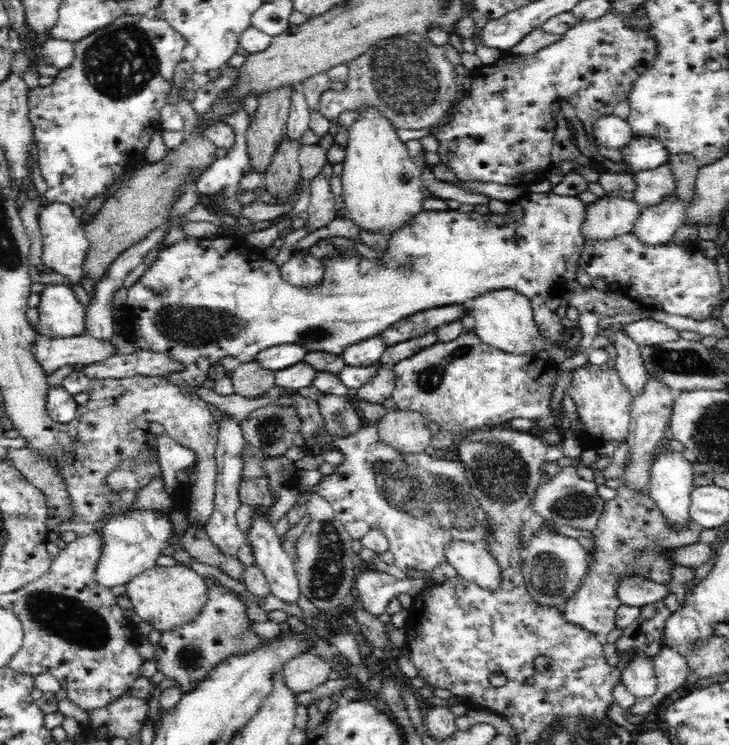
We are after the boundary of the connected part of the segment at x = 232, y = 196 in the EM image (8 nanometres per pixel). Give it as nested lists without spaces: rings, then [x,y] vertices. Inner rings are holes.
[[[234,99],[233,104],[235,104],[235,112],[233,114],[227,115],[223,122],[228,124],[234,130],[234,145],[227,150],[227,156],[224,156],[224,158],[218,158],[210,167],[206,169],[206,172],[201,174],[197,178],[195,184],[200,193],[209,195],[221,194],[223,196],[223,203],[227,206],[227,210],[229,210],[231,214],[236,213],[239,215],[241,212],[241,204],[238,202],[238,184],[240,184],[244,174],[247,173],[245,168],[250,165],[246,134],[251,124],[251,118],[244,111],[244,104],[234,101]]]

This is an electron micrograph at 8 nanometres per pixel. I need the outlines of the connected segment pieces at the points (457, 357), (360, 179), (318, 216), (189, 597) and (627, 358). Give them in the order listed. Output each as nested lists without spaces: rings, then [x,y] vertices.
[[[473,328],[469,331],[463,330],[450,342],[435,342],[410,358],[398,362],[392,369],[396,380],[391,397],[398,409],[419,412],[428,421],[436,422],[440,426],[436,435],[431,438],[430,446],[434,449],[447,449],[454,445],[460,432],[464,430],[492,428],[513,418],[536,418],[539,421],[534,425],[547,430],[556,422],[554,409],[550,409],[549,406],[556,386],[558,365],[550,358],[540,359],[536,354],[522,356],[504,353],[482,342]]]
[[[372,106],[358,113],[359,119],[350,126],[341,177],[347,218],[361,230],[392,236],[423,210],[425,198],[420,186],[421,170],[412,162],[406,142],[400,141],[397,129],[384,115],[380,115]]]
[[[323,172],[311,180],[311,197],[307,208],[310,217],[303,228],[308,233],[326,227],[338,218],[338,208],[329,179],[328,172]]]
[[[157,565],[142,572],[125,586],[125,593],[134,605],[133,610],[142,621],[146,621],[162,633],[192,622],[209,600],[205,578],[189,566],[176,565],[166,568]]]
[[[622,324],[620,328],[614,329],[613,345],[617,350],[615,370],[620,375],[622,383],[628,387],[633,397],[643,393],[649,373],[646,371],[640,345],[624,331]]]

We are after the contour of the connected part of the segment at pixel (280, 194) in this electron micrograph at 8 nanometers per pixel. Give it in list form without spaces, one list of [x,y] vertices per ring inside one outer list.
[[[284,134],[282,142],[279,143],[277,154],[265,174],[265,189],[274,197],[281,199],[279,204],[282,204],[289,199],[300,180],[301,167],[298,156],[301,144],[291,140],[287,134]]]

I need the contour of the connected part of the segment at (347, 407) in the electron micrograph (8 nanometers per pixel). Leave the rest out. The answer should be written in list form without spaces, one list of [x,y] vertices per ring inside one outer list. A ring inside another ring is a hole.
[[[324,394],[317,403],[330,434],[349,435],[358,430],[360,419],[352,398]]]

